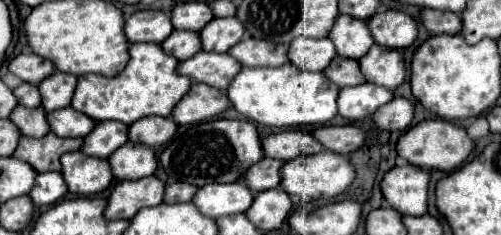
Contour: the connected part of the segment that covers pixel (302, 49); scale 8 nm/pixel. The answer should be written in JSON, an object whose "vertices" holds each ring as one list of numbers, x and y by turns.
{"vertices":[[297,37,289,43,289,59,299,69,309,71,325,71,329,61,337,57,337,49,329,39,313,39,313,37]]}

